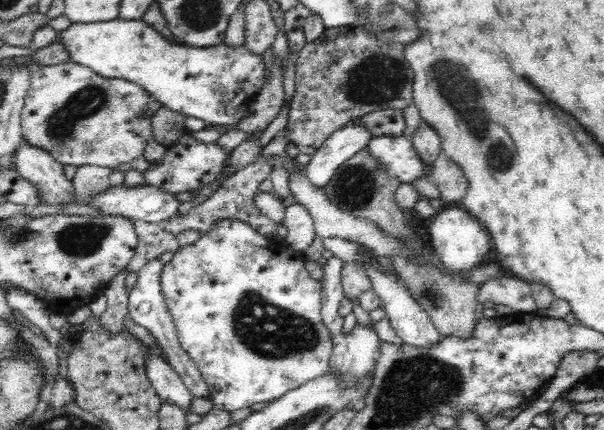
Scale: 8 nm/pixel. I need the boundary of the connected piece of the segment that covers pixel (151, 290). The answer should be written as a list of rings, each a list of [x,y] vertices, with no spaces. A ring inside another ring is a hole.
[[[157,256],[157,258],[153,258],[153,260],[149,260],[145,266],[142,266],[141,270],[138,270],[136,283],[130,294],[128,294],[129,317],[131,317],[139,326],[148,330],[157,339],[162,352],[166,354],[168,363],[174,368],[174,371],[179,374],[184,386],[189,389],[189,392],[191,392],[194,397],[207,399],[207,401],[212,402],[209,388],[204,382],[195,361],[191,359],[179,344],[176,328],[162,293],[160,282],[163,269],[164,263]]]

